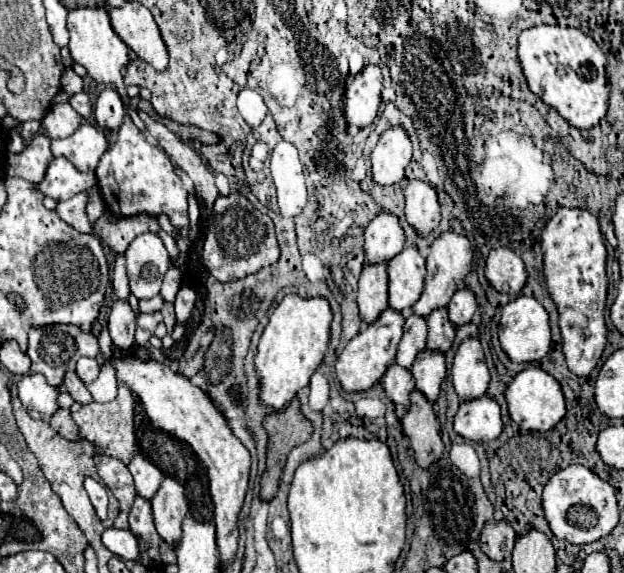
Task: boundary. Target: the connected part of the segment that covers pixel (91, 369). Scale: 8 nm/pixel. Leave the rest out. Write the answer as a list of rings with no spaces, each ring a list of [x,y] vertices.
[[[81,357],[79,361],[77,361],[77,375],[81,377],[81,381],[83,383],[91,383],[97,375],[99,375],[99,371],[101,371],[101,365],[99,365],[99,361],[97,359],[91,359],[91,357]]]

